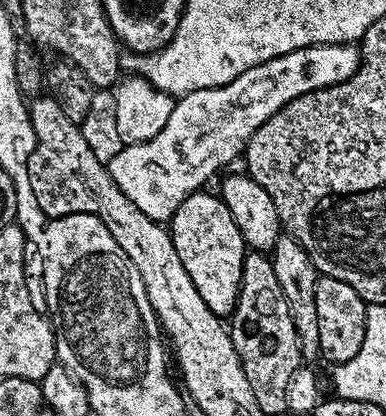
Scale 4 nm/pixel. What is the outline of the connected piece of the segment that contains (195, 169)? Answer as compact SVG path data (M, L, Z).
M356 43L352 44L316 44L310 48L300 48L291 50L291 54L283 54L271 58L267 62L259 62L259 66L251 66L251 70L243 70L239 78L227 82L218 88L208 88L207 90L195 90L191 94L180 97L174 103L171 110L171 118L167 118L167 126L155 138L147 142L138 144L126 144L115 158L107 162L107 167L111 178L115 180L115 186L147 214L147 218L158 222L172 221L173 216L183 206L183 202L193 192L202 191L203 186L212 178L213 172L220 170L224 164L229 164L233 159L240 157L244 153L249 139L287 102L299 98L303 94L311 94L320 88L326 88L339 82L347 82L351 74L361 61L361 54Z

